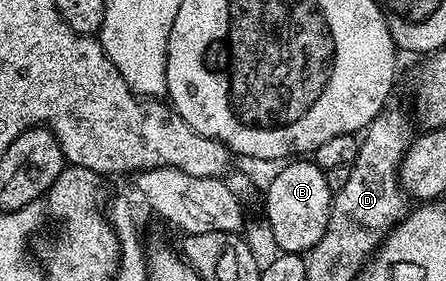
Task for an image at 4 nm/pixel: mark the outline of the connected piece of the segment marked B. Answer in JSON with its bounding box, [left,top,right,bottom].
[264,160,333,255]

